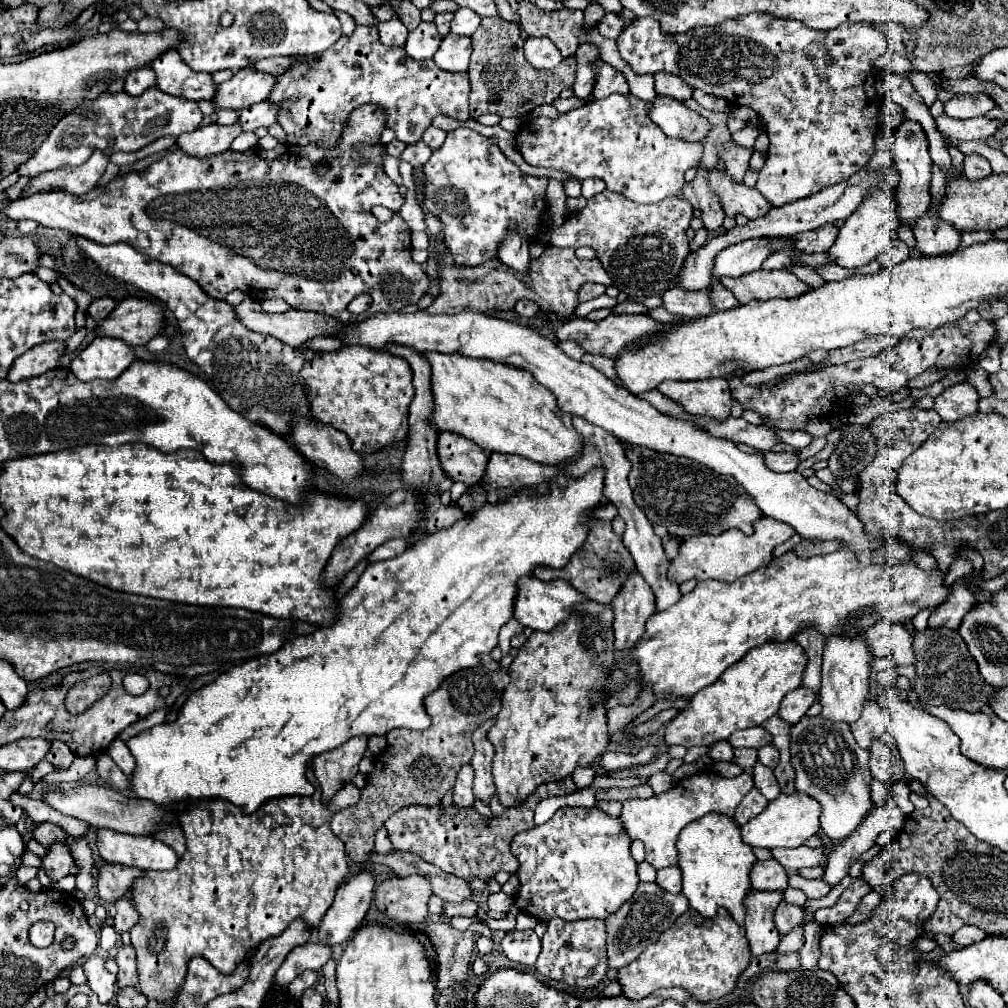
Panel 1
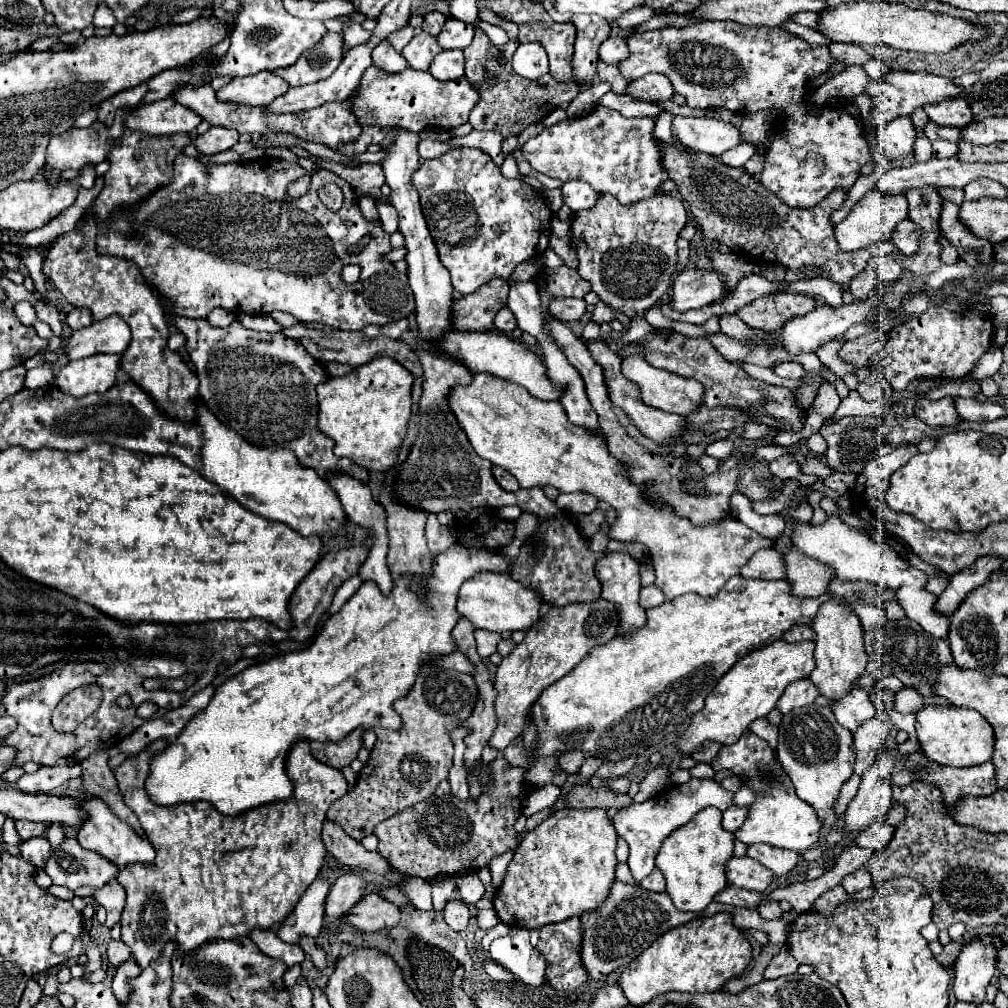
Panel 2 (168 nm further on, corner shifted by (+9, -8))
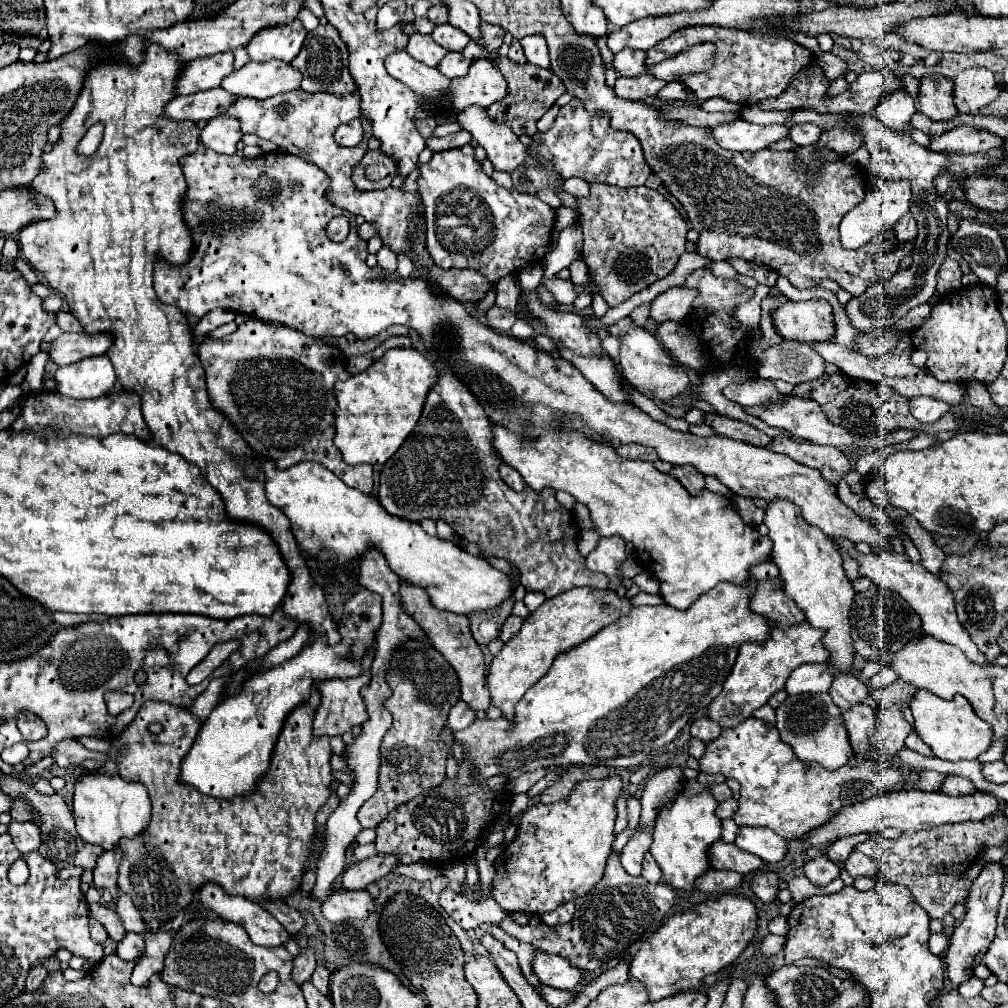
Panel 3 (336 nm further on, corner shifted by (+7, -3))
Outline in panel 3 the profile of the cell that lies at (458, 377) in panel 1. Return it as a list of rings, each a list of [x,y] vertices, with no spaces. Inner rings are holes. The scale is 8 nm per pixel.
[[[493,426],[495,450],[505,464],[511,464],[533,490],[553,488],[569,492],[577,502],[585,504],[591,512],[595,532],[599,536],[621,536],[631,542],[645,564],[655,564],[649,568],[651,574],[659,578],[661,596],[665,604],[687,610],[701,594],[715,588],[719,582],[743,584],[749,580],[749,568],[761,564],[771,556],[773,542],[761,536],[757,528],[747,526],[739,512],[733,508],[731,498],[701,490],[701,494],[691,496],[681,482],[673,480],[669,474],[659,472],[651,462],[627,460],[615,454],[615,448],[605,448],[605,444],[589,444],[581,432],[561,430],[557,440],[539,440],[537,444],[521,444],[513,434],[505,432],[501,426]]]

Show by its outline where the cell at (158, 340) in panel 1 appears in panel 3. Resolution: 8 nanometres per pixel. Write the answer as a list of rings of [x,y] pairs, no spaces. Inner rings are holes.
[[[107,356],[89,358],[77,364],[69,364],[65,368],[57,368],[55,372],[57,392],[61,396],[89,400],[105,396],[115,386],[115,370]]]

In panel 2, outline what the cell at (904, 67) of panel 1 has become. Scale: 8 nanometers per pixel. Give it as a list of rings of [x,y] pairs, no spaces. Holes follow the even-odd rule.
[[[831,43],[829,49],[835,55],[835,59],[845,61],[849,65],[857,65],[857,67],[863,67],[867,61],[873,59],[873,55],[863,51],[859,45],[851,45],[851,43]]]

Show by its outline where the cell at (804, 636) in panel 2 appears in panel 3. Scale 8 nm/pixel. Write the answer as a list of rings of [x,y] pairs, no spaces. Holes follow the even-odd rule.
[[[779,578],[757,582],[749,602],[749,610],[781,626],[799,624],[805,620],[805,614],[801,612],[801,608],[797,608],[797,604],[787,594],[783,594],[783,584]]]

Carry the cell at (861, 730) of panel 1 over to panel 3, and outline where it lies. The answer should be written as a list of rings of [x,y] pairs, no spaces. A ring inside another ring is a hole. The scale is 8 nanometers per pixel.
[[[837,672],[835,680],[829,688],[829,694],[831,694],[833,702],[845,712],[851,704],[863,702],[869,696],[869,690],[851,672]]]

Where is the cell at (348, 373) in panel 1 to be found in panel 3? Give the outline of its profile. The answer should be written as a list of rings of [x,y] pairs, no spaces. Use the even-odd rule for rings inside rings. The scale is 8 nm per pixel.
[[[391,348],[365,372],[335,384],[335,446],[347,464],[385,464],[415,428],[425,398],[437,382],[439,370],[433,360],[415,348]]]

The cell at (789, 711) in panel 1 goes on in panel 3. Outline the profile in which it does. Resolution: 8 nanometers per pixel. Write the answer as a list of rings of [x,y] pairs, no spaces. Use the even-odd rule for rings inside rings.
[[[829,662],[821,664],[801,664],[787,680],[787,694],[803,692],[827,692],[833,682],[833,672]]]

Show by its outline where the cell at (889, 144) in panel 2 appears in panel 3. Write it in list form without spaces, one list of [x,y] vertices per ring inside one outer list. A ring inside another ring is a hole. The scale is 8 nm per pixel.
[[[899,88],[887,96],[881,98],[881,102],[877,104],[875,108],[877,112],[877,118],[887,126],[887,128],[893,128],[893,130],[905,130],[911,116],[917,112],[915,110],[915,100],[913,96],[905,90],[905,88]]]

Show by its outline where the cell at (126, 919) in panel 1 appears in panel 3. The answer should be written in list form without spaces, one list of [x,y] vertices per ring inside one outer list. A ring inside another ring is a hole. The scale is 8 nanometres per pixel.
[[[105,850],[97,858],[97,866],[93,870],[93,886],[107,888],[113,894],[113,902],[117,898],[117,868],[121,860],[121,850]]]

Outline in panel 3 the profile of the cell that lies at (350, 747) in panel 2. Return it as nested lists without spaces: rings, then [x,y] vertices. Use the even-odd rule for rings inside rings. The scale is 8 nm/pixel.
[[[373,646],[363,654],[361,658],[361,666],[363,666],[363,672],[355,678],[331,678],[331,680],[321,680],[317,684],[319,692],[321,692],[321,706],[317,708],[317,714],[315,714],[315,722],[313,722],[313,734],[315,736],[327,735],[329,737],[341,736],[345,732],[349,732],[353,726],[359,726],[367,720],[367,708],[363,704],[363,698],[361,698],[361,688],[363,686],[369,686],[371,682],[371,660],[373,660]]]

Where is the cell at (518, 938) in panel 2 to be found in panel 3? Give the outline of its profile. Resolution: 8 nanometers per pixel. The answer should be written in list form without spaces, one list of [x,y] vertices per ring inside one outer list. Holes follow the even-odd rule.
[[[537,952],[533,960],[533,970],[539,976],[541,984],[561,990],[573,990],[583,978],[583,970],[571,966],[565,958],[545,956],[543,952]]]

